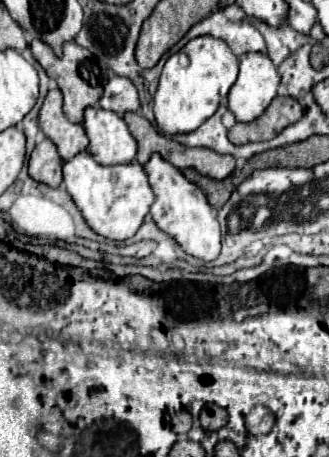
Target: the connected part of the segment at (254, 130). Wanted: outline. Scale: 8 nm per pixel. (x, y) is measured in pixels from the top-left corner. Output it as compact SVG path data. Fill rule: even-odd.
M276 97L262 117L250 123L236 123L228 131L228 139L234 145L244 145L250 141L268 141L276 137L282 129L296 123L304 115L304 109L292 97Z

